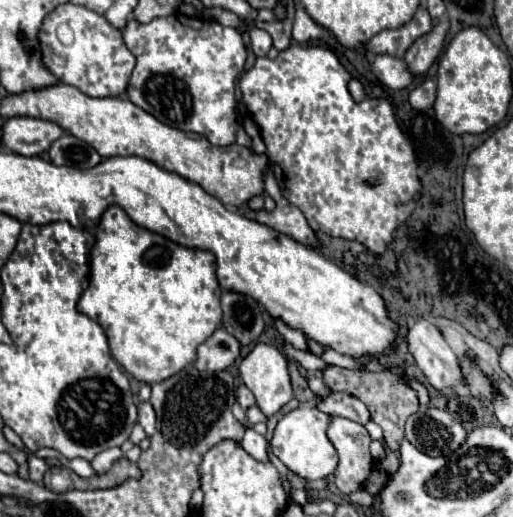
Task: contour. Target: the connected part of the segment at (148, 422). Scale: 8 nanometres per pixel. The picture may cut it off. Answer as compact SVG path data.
M139 403L139 425L145 429L145 433L151 437L155 433L155 411L153 405L147 403Z

